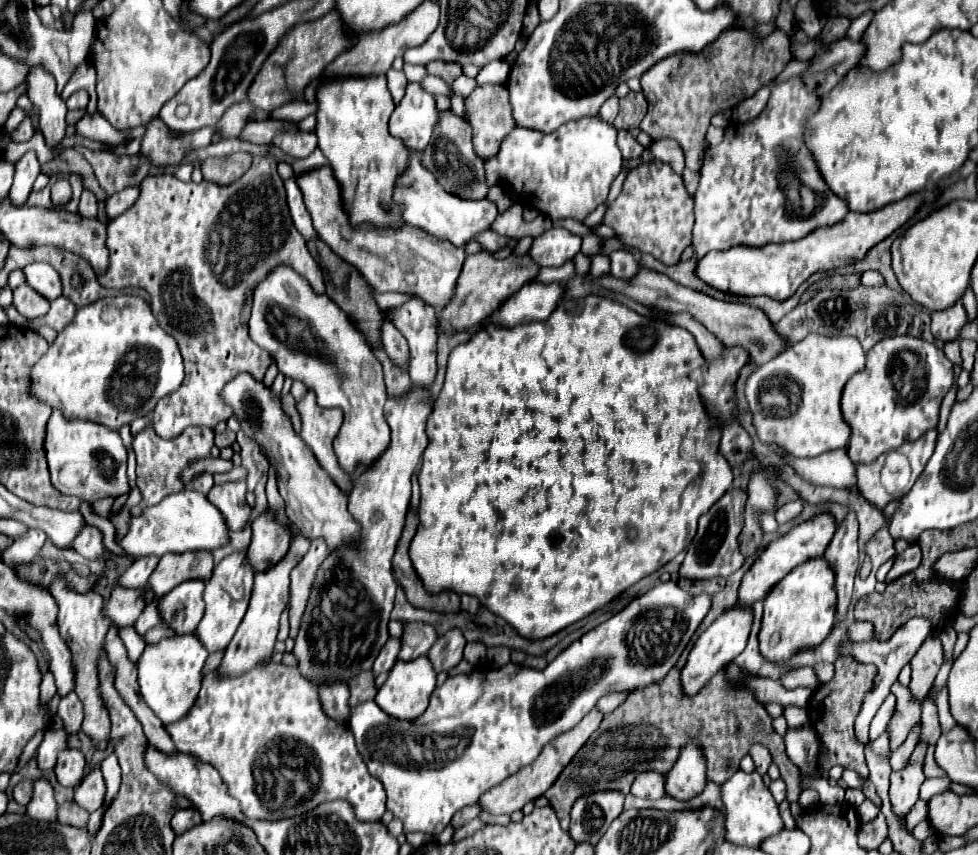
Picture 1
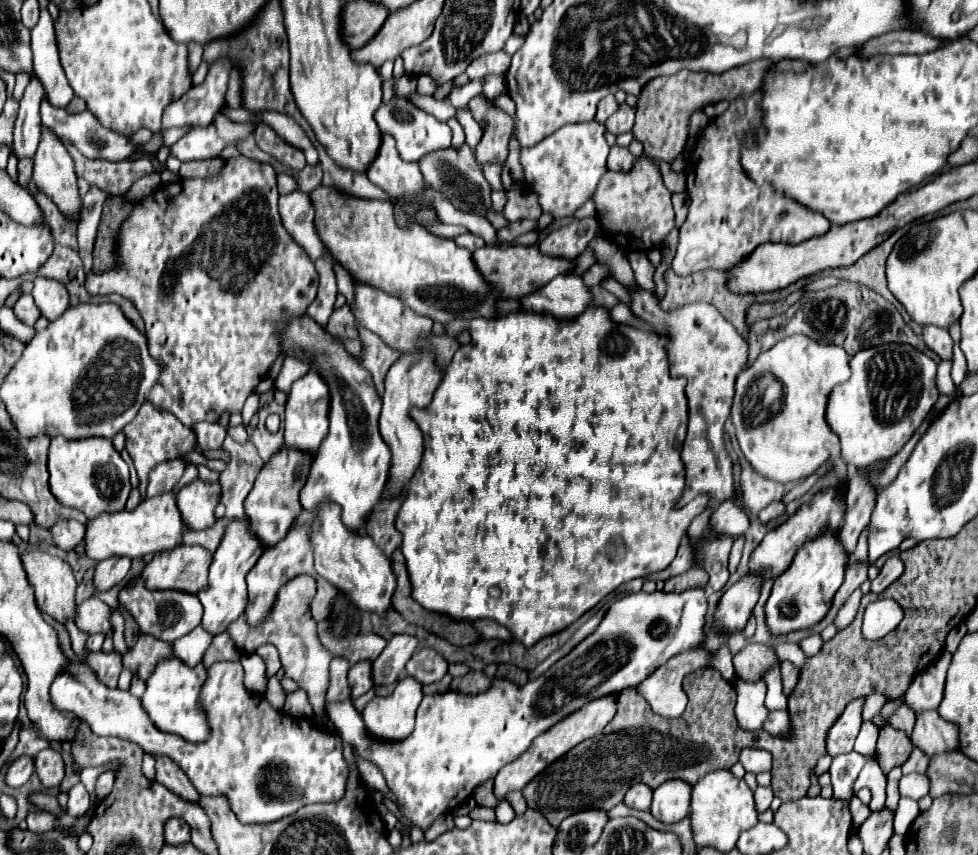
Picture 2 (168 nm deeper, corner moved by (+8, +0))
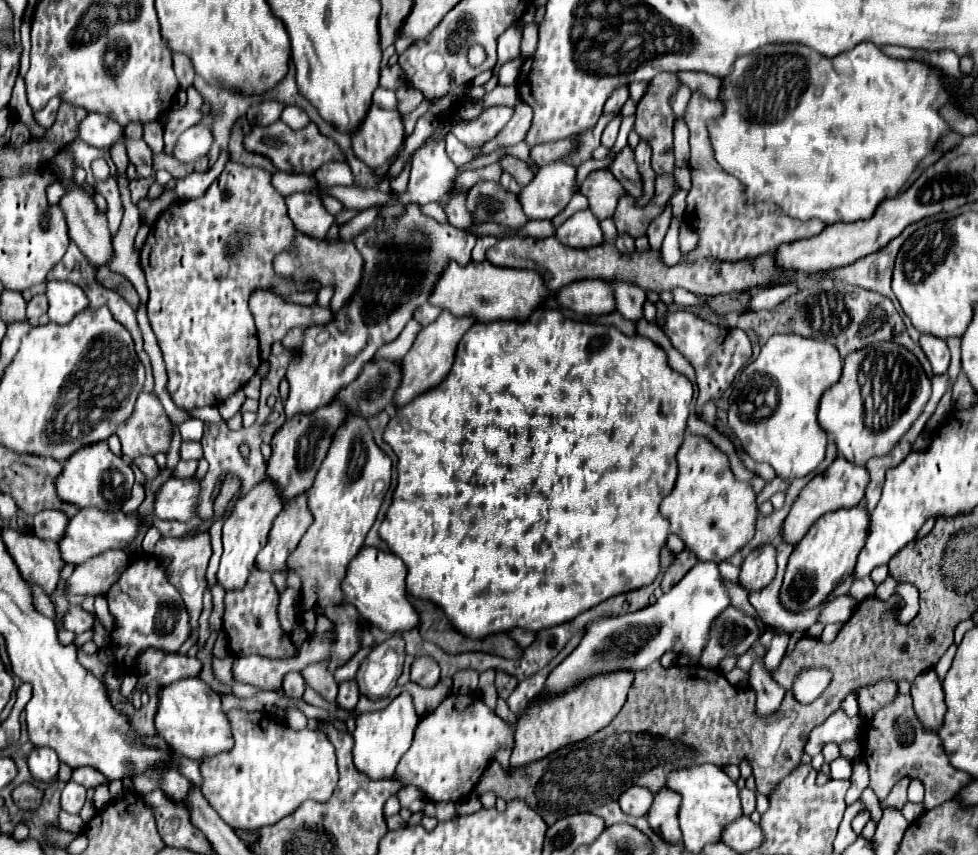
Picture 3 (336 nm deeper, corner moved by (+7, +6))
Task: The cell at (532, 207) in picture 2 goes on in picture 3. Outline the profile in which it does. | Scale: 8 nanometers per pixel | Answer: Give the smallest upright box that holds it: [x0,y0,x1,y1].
[520,162,576,220]

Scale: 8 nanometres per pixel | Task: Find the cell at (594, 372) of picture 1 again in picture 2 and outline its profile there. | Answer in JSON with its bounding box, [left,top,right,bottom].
[395,308,703,644]

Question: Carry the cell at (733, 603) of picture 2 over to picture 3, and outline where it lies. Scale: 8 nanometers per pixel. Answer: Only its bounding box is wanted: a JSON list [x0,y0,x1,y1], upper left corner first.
[740,544,776,594]

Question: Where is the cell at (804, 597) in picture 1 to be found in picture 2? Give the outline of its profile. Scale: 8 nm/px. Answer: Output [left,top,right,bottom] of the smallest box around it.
[765,532,849,634]

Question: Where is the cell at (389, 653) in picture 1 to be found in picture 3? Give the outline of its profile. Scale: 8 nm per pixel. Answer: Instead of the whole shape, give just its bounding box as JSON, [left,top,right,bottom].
[336,680,360,710]

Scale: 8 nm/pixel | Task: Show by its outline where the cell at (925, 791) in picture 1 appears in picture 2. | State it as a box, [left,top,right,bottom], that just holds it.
[893,798,917,836]

